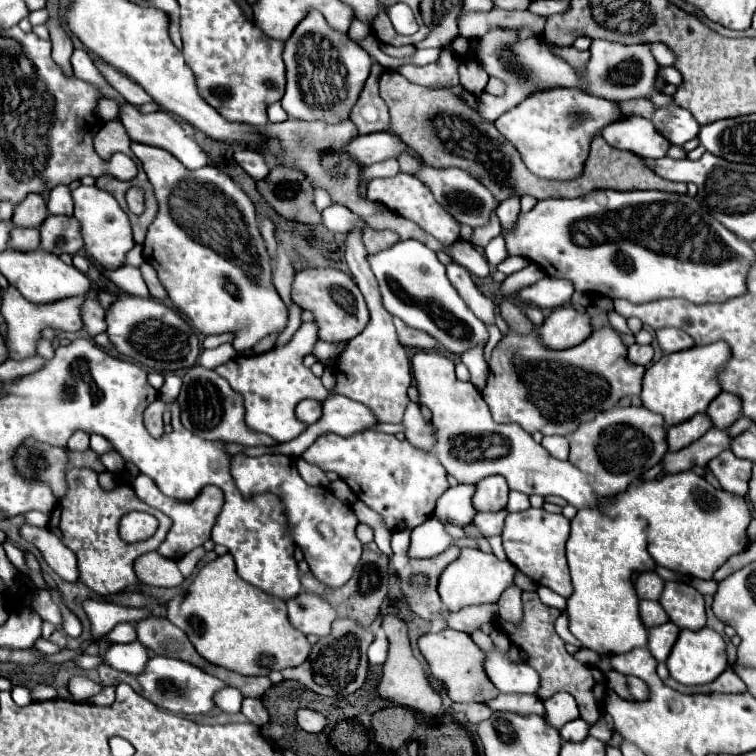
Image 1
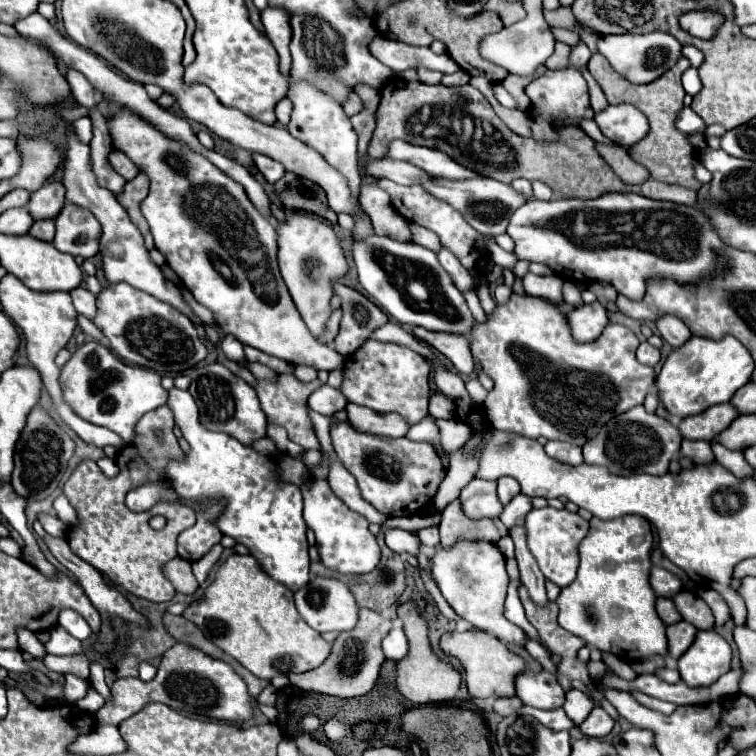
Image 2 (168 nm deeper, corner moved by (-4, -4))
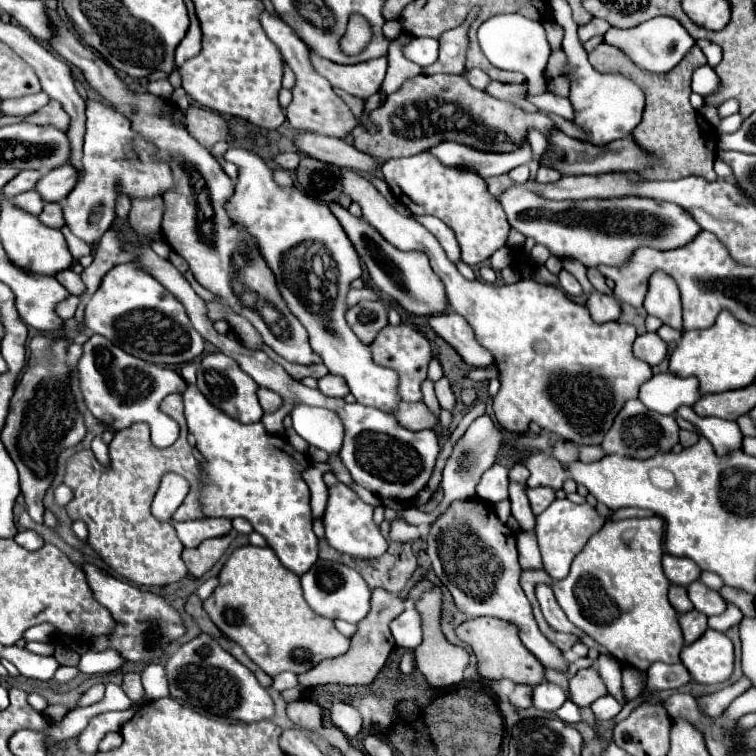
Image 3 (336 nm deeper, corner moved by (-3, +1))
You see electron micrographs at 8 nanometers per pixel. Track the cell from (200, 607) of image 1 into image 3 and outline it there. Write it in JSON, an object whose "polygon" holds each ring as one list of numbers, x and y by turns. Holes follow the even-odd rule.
{"polygon":[[268,546,236,548,220,572,218,588,208,600,204,600,204,610,210,614,212,622,228,638,238,642,266,674,276,676,286,670,302,674,326,658,346,654,350,638,336,630,334,620,320,618,306,606,300,578,278,560,280,558,276,558,274,550],[256,582,264,584,260,592]]}

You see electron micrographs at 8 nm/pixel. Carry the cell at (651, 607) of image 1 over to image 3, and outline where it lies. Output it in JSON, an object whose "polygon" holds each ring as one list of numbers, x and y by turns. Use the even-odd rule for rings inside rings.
{"polygon":[[670,586,670,594,668,594,672,606,682,614,682,612,688,612,692,610,692,602,688,598,688,590,684,586]]}

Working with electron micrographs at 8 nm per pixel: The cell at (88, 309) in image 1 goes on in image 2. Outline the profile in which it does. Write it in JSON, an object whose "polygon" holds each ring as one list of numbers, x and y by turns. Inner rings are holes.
{"polygon":[[77,287,77,289,73,289,71,299,73,299,73,305,75,305,79,315,83,315,87,319,95,319,95,315,97,315,97,305,95,305,97,299,95,299,95,295,91,291,87,291,85,287]]}

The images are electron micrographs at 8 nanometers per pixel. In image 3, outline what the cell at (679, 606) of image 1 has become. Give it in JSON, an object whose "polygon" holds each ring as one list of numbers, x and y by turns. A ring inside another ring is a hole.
{"polygon":[[696,580,696,582,692,582,692,584,688,586,688,596,690,596,694,608,700,610,700,612,704,612,706,616,722,614,722,612,726,610,726,602,724,602,724,598,720,596,720,592,708,588,708,586,702,584,700,580]]}

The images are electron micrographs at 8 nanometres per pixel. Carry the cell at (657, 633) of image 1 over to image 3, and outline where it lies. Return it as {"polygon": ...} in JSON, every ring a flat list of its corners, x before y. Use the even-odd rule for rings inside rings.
{"polygon":[[690,610,688,614,680,614,680,626,686,644,696,642,708,628,708,616,700,614,698,610]]}

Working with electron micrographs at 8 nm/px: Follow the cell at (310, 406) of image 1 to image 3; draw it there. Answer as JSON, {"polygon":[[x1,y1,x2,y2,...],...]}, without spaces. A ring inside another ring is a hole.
{"polygon":[[326,374,324,378,318,380,318,388,326,394,326,396,346,396,350,390,348,390,348,384,344,382,344,378,340,376,334,376,334,374]]}

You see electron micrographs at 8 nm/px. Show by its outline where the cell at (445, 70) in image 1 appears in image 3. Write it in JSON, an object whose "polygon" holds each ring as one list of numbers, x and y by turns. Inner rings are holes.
{"polygon":[[474,68,474,70,464,72,464,74,466,74,468,82,470,82,474,88,478,88,478,90,486,90,486,86,490,84,490,76,488,76,484,70,480,70,480,68]]}

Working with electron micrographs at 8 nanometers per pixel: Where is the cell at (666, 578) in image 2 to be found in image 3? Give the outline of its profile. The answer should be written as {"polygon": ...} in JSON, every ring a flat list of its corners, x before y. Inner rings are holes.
{"polygon":[[666,554,662,558,662,566,664,566,664,574,668,576,668,580,678,586,688,586,690,582,698,580,702,574,702,570,696,566,696,562,688,560,688,558,676,558,672,554]]}

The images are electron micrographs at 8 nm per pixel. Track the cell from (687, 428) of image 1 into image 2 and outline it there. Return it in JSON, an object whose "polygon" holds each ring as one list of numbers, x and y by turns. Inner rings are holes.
{"polygon":[[721,403,717,407,709,407,701,415,691,415,681,419,679,431,685,439,691,441,711,441,717,437,729,423,737,417,737,411,729,407,729,403]]}

